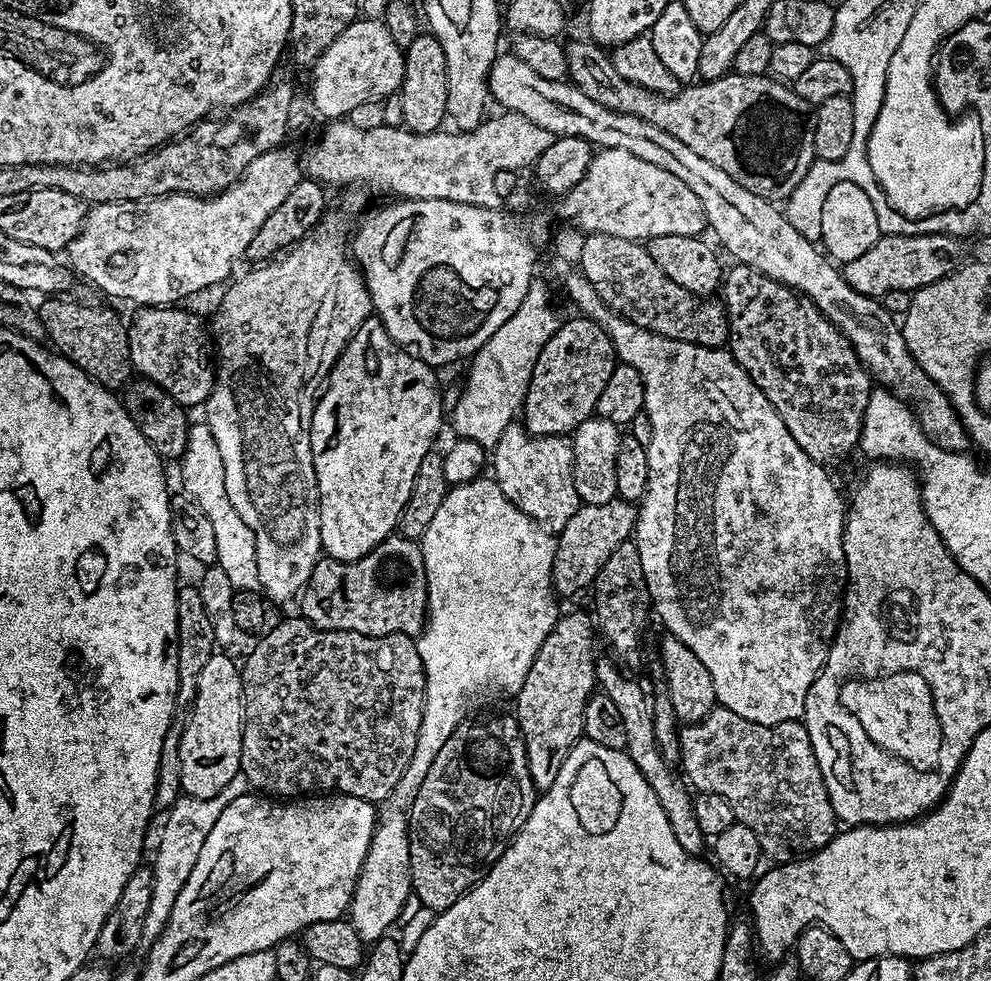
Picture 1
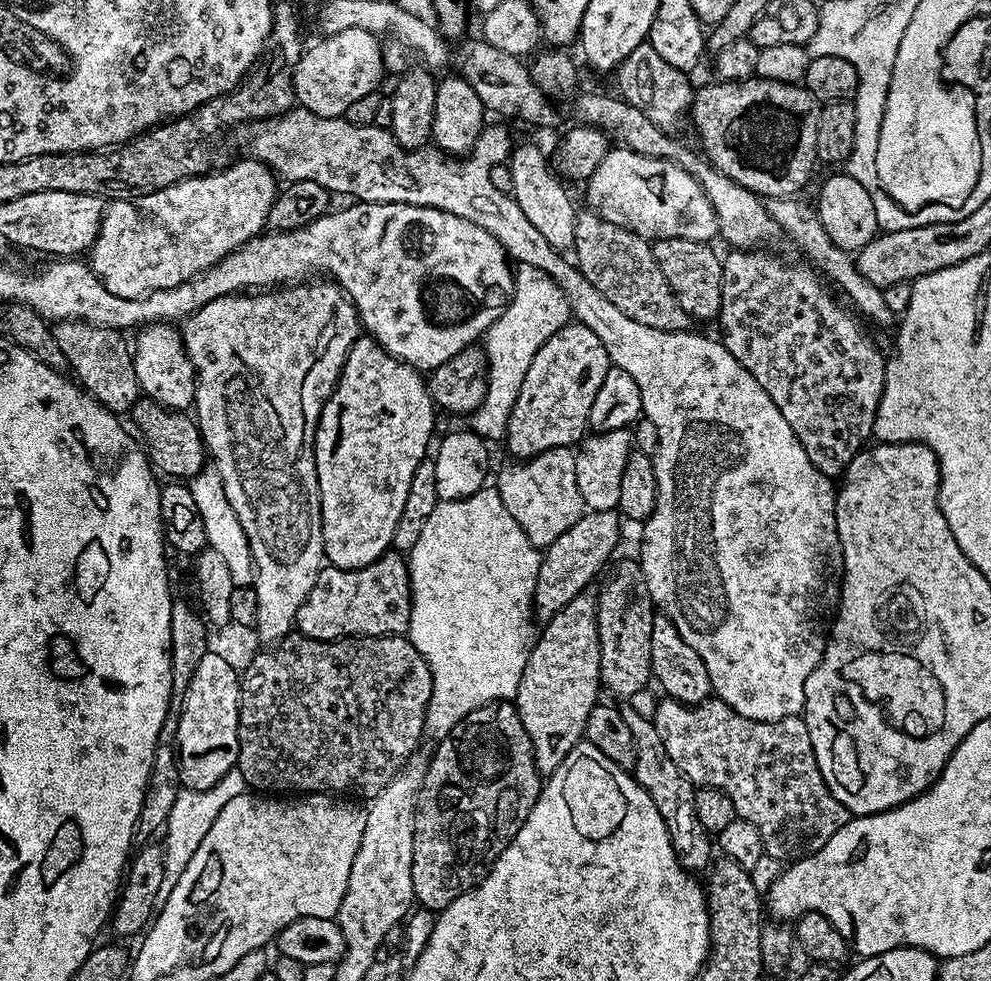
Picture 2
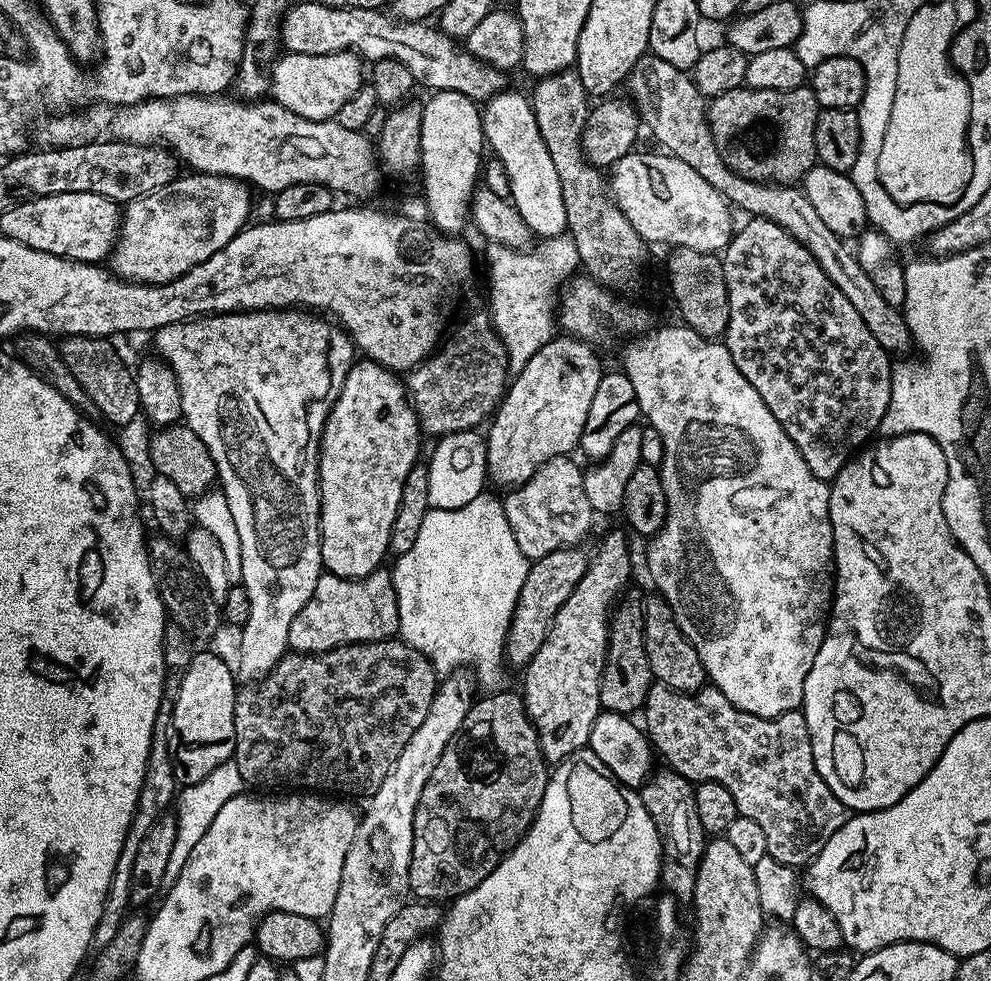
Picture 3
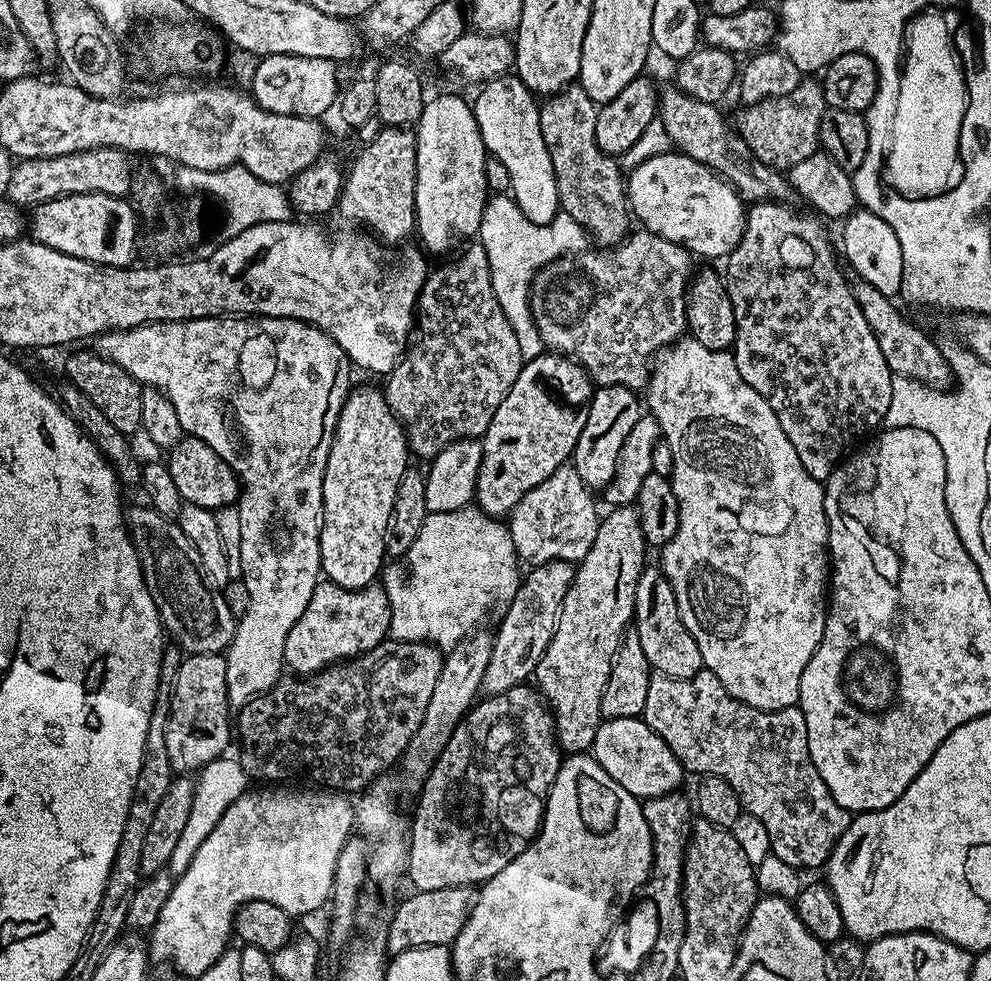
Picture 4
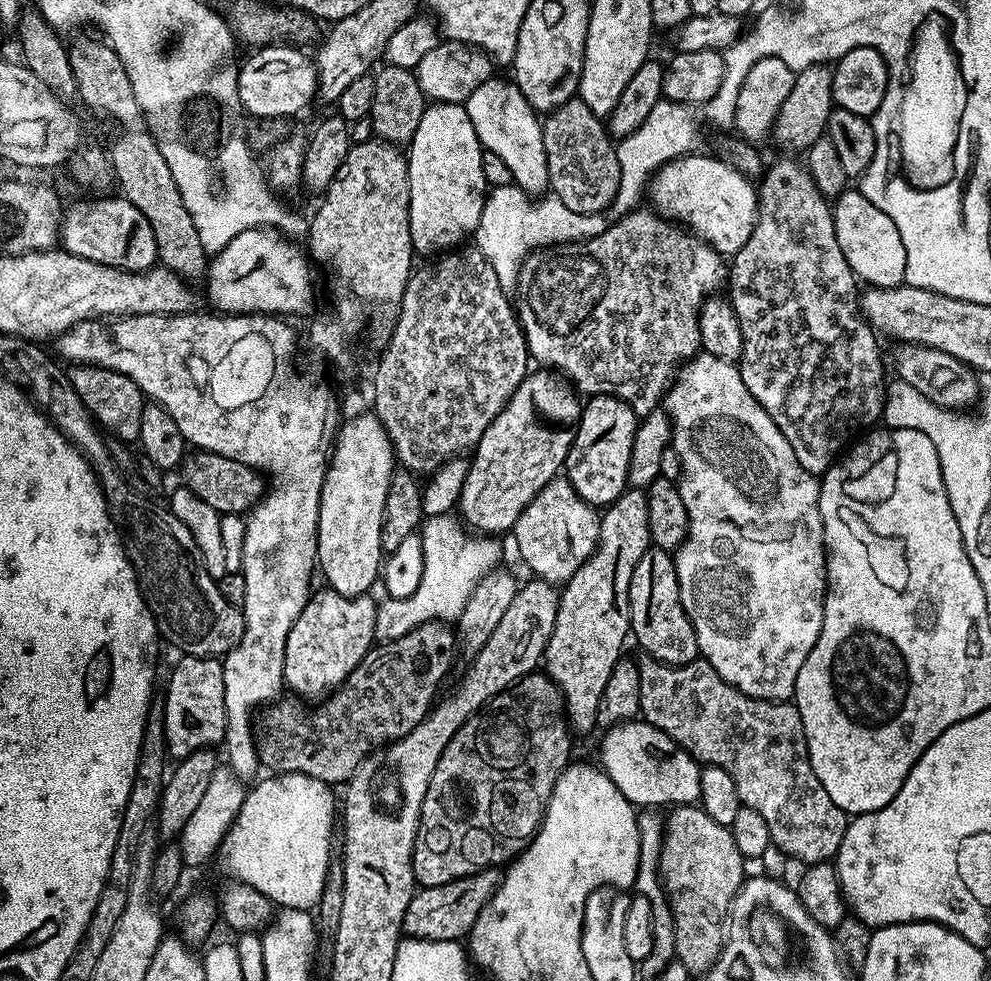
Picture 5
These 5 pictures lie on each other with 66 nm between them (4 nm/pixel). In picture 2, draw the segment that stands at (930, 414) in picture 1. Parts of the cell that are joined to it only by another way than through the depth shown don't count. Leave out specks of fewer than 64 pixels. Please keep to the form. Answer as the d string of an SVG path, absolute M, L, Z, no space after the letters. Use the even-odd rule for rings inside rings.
M477 42L468 48L464 56L462 79L478 94L489 113L506 112L521 116L528 124L548 124L552 120L549 97L534 82L529 65L521 57L511 56L494 46ZM588 92L585 96L577 95L576 112L583 123L606 133L617 145L630 149L650 158L671 160L682 170L686 170L702 186L706 198L710 198L710 206L714 206L714 214L718 218L720 227L718 236L722 241L732 244L736 250L752 250L763 240L772 240L778 235L778 227L774 218L768 213L768 205L759 196L746 190L738 182L726 178L717 168L713 168L703 155L691 152L684 144L679 144L677 137L659 129L654 122L650 122L640 110L630 105L619 95L603 96L600 92Z

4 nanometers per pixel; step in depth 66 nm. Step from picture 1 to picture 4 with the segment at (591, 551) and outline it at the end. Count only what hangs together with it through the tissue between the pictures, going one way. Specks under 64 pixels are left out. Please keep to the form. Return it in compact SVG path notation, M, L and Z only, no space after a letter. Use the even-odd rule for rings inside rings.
M551 560L527 569L520 581L520 589L503 609L505 612L500 620L500 629L495 629L492 637L490 666L486 666L482 685L487 695L502 694L525 683L535 673L542 654L546 654L546 646L550 646L560 607L575 573L576 564L570 560Z

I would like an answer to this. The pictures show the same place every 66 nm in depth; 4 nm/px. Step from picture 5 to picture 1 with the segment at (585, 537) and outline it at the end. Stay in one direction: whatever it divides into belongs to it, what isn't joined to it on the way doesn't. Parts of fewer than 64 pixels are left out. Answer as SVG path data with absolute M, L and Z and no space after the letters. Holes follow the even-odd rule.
M514 422L502 430L502 438L498 438L495 448L491 449L490 472L502 494L506 494L522 514L549 529L563 528L582 503L578 490L574 490L574 450L567 435L534 436L523 423Z

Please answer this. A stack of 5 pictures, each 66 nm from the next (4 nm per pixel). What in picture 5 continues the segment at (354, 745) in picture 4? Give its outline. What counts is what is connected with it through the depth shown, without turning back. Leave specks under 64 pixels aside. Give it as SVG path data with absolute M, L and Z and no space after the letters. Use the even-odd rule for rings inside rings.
M433 622L423 624L402 638L377 643L364 655L362 662L339 688L331 693L323 702L309 706L303 699L277 698L263 709L264 725L259 725L255 733L256 752L260 755L260 763L269 773L301 772L310 778L318 778L329 786L343 785L353 774L356 767L372 755L373 752L400 740L414 726L418 726L428 715L437 699L436 691L440 683L448 676L452 668L452 659L458 656L458 636L452 632L447 623Z

